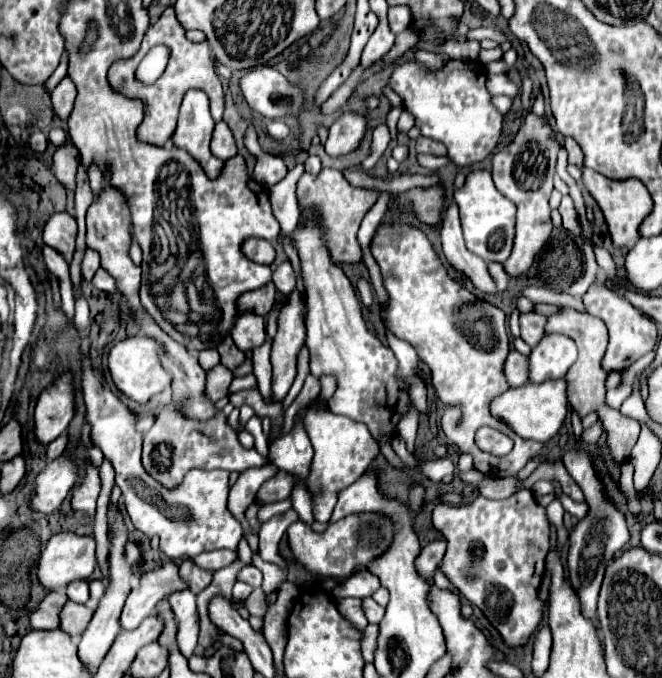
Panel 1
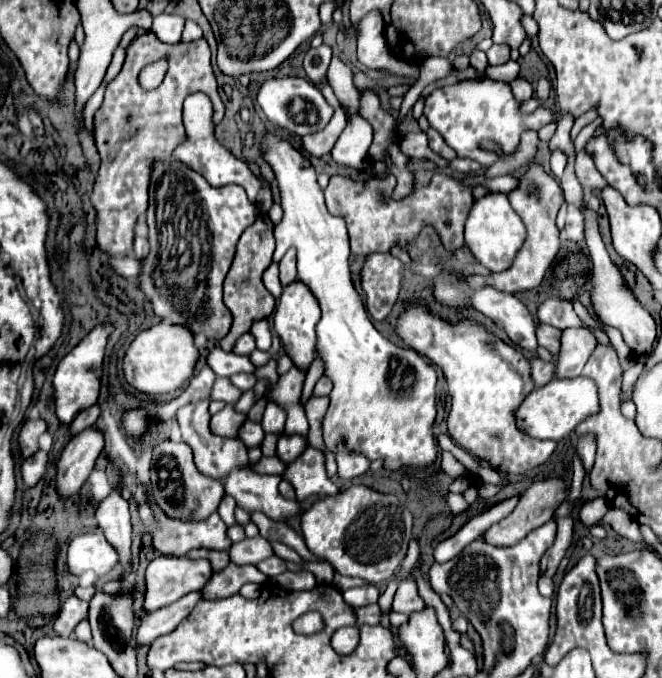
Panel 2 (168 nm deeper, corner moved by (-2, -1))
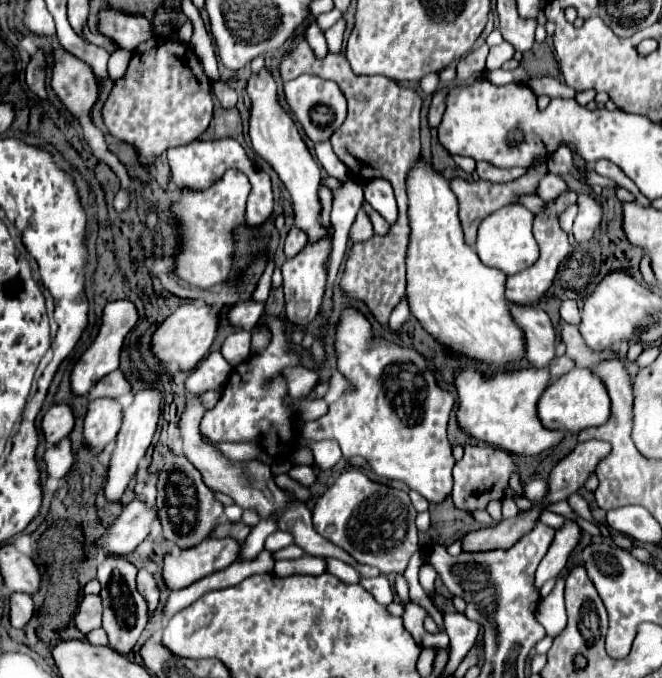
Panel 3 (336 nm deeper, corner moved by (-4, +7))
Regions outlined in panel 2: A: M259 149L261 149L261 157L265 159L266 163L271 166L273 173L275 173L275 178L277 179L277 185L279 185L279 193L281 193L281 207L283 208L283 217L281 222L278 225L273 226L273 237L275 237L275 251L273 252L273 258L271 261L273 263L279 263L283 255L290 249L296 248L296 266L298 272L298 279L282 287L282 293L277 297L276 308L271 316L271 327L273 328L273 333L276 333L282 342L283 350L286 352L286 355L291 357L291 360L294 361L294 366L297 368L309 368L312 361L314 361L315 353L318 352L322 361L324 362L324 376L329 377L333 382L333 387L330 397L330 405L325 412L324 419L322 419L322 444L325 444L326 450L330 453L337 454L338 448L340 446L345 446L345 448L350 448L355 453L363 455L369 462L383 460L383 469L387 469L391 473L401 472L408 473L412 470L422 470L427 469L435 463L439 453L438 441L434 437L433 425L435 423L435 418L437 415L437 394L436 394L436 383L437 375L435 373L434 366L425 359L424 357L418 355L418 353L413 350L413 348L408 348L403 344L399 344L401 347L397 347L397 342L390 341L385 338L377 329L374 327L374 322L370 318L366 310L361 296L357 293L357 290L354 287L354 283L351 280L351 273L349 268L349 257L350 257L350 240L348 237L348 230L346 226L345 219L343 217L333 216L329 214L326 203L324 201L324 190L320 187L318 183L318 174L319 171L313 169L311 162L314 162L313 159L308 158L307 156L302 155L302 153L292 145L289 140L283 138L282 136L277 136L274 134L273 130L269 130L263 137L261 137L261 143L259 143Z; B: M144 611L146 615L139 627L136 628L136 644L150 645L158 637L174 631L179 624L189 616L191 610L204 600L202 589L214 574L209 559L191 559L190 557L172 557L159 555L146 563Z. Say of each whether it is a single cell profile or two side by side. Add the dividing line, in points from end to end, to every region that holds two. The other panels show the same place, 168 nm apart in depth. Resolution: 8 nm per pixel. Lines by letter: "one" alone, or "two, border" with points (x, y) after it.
A: two, border (298, 279), (312, 292), (319, 306), (320, 317), (315, 326), (316, 351)
B: two, border (201, 590), (187, 592), (174, 602), (146, 614)

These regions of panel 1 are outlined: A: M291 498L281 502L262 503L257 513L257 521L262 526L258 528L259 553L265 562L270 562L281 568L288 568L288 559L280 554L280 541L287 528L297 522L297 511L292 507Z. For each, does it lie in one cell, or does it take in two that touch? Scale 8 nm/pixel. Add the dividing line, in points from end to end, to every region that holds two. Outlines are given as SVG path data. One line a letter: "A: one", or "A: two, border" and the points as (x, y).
A: two, border (292, 508), (273, 515), (262, 524)

